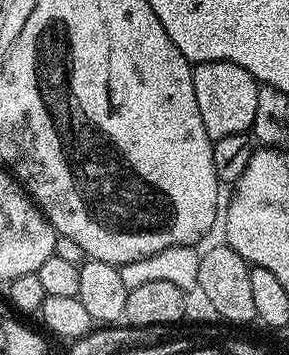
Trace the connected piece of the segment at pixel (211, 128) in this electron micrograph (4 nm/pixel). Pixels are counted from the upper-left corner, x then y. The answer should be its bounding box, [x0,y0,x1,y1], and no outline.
[191,62,260,140]

